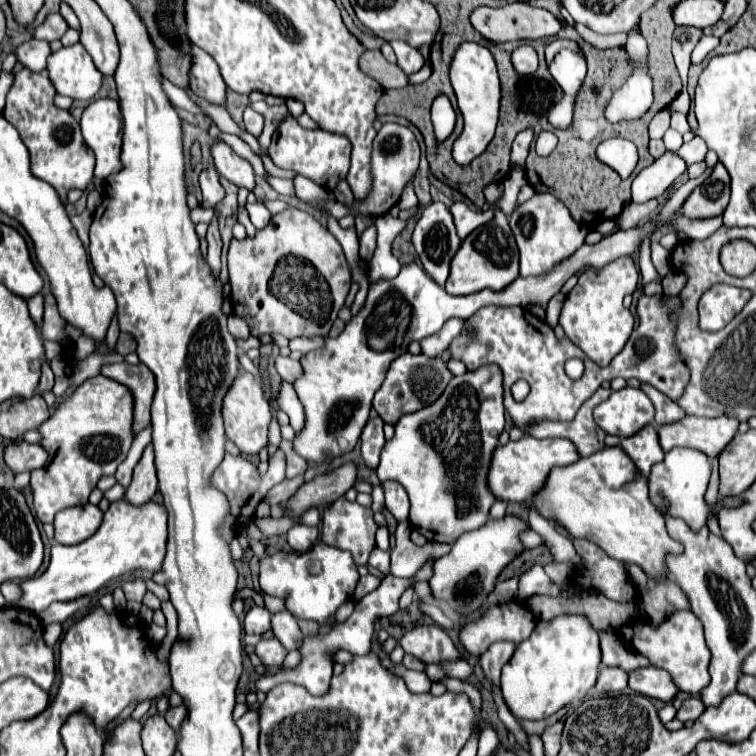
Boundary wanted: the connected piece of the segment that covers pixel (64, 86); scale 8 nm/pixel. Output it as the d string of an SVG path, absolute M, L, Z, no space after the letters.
M73 44L53 52L47 70L55 90L73 100L93 98L103 82L101 72L95 70L95 64L83 44Z

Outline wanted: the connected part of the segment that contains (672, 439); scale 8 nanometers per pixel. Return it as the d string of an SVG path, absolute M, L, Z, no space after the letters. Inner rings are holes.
M685 416L681 422L661 426L659 442L663 450L671 450L675 446L695 448L715 458L737 434L739 420L731 416L717 416L717 418L697 418Z

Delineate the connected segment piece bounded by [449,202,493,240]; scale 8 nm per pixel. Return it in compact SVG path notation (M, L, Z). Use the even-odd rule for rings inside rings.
M453 202L449 212L453 214L453 220L455 220L455 226L457 226L457 234L459 234L461 240L467 238L475 228L479 228L481 224L485 224L485 222L489 222L493 218L491 210L475 212L463 202Z

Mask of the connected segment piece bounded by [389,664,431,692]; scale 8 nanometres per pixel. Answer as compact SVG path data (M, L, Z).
M393 664L393 668L389 668L389 672L397 678L401 678L411 692L429 692L429 688L431 688L431 682L425 676L425 672L409 670L403 664Z

